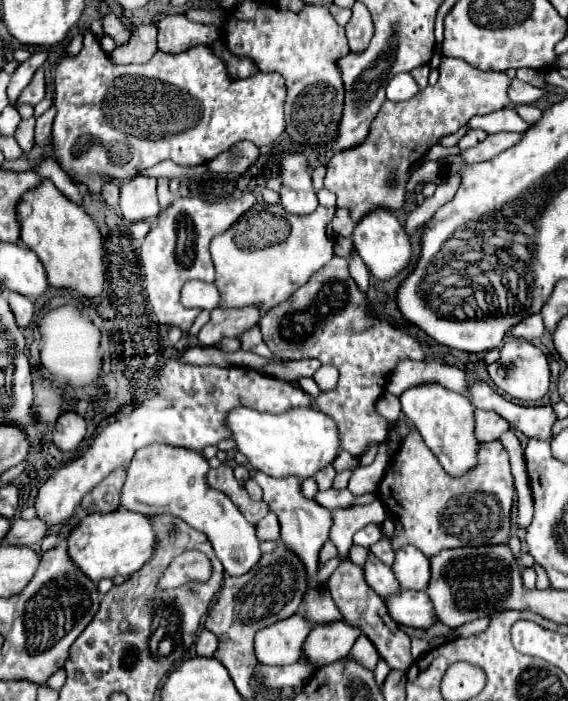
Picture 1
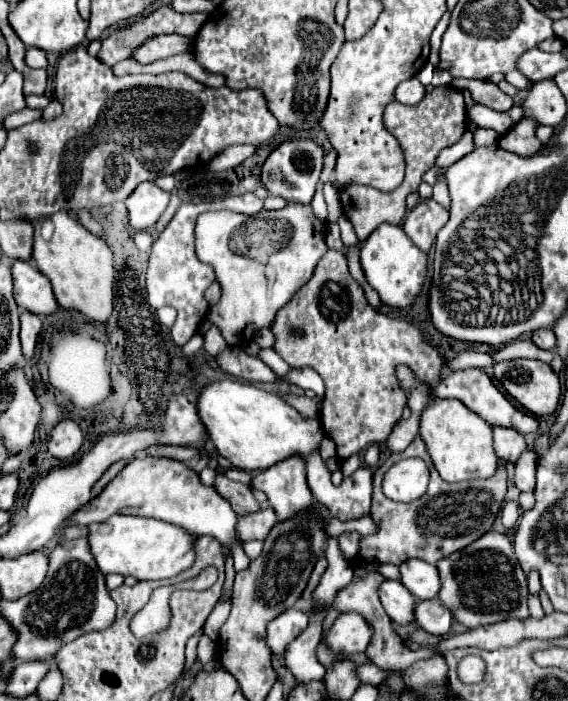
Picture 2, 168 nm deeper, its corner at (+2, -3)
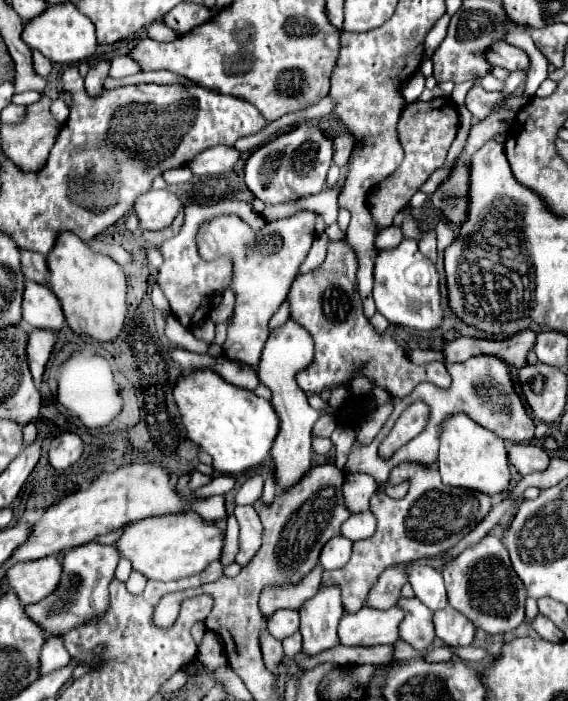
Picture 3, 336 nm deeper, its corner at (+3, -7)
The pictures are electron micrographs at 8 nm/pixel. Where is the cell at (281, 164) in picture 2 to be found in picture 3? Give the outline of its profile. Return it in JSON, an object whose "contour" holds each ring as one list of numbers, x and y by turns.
{"contour":[[300,123,288,133,282,133,262,147,258,147,244,165,244,183,246,187,264,201,266,205,296,201,300,197,308,197,314,193,320,193,326,187,326,173,332,165,332,137,326,135,322,129,316,129,318,125]]}

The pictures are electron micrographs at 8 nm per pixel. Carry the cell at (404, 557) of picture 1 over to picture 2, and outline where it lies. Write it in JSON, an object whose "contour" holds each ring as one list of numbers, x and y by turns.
{"contour":[[407,559,399,565,401,571,401,583,409,589,411,595,417,599,433,599,437,597,441,583,437,567,431,563,425,563,423,559]]}

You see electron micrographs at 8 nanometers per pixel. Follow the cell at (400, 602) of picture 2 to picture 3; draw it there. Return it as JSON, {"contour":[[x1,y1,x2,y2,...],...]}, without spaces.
{"contour":[[416,597,414,599,400,599,398,607,404,609,406,619,400,623,400,637,408,641,414,649,426,651,434,639,436,631,432,627,432,611,424,607]]}

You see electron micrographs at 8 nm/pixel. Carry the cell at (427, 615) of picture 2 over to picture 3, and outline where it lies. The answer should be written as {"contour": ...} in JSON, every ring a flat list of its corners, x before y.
{"contour":[[446,607,434,613,434,627,436,627,436,635,446,645,452,645,452,647,472,645,474,633,476,633,476,627,464,615,460,615,460,611,452,607]]}

